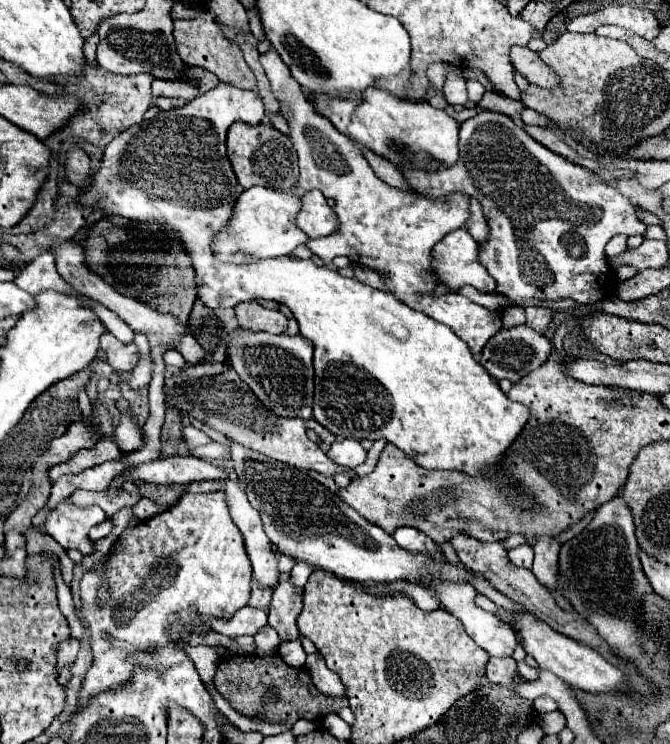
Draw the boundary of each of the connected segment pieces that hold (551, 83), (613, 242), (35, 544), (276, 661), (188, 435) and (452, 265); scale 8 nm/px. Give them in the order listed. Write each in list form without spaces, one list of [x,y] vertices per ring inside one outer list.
[[[520,45],[512,47],[510,49],[510,57],[512,57],[514,69],[520,71],[530,83],[536,83],[540,87],[558,87],[556,75],[528,47],[520,47]]]
[[[625,235],[614,236],[606,245],[606,255],[619,255],[623,253],[627,248],[627,239]]]
[[[30,533],[30,537],[26,537],[26,553],[28,553],[28,555],[34,555],[43,552],[52,552],[59,557],[60,563],[62,563],[64,581],[66,581],[66,585],[70,585],[74,563],[68,559],[68,555],[66,555],[64,548],[58,545],[51,536]]]
[[[230,655],[224,657],[214,675],[216,689],[232,703],[232,709],[244,717],[268,723],[294,723],[298,719],[320,721],[328,713],[336,713],[348,705],[346,699],[332,699],[322,695],[308,675],[308,671],[286,665],[280,655]]]
[[[192,425],[184,427],[182,429],[182,435],[188,441],[188,445],[206,445],[206,443],[210,443],[210,437],[204,431],[200,431],[200,429],[192,427]]]
[[[466,227],[450,231],[434,247],[432,269],[438,279],[456,291],[464,285],[472,285],[484,293],[496,293],[496,283],[478,261],[478,243]]]

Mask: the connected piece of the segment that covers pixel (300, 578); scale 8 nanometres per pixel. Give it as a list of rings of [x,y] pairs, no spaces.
[[[296,563],[294,567],[292,567],[292,583],[296,583],[298,587],[304,587],[306,585],[306,581],[308,581],[308,577],[310,577],[310,573],[312,573],[312,565],[308,565],[308,563]]]

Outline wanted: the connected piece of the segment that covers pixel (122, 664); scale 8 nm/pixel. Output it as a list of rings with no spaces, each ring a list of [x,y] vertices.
[[[224,491],[214,493],[184,493],[170,509],[158,513],[134,529],[126,529],[120,539],[114,543],[108,565],[104,569],[108,573],[108,581],[112,585],[112,599],[106,605],[96,603],[96,587],[100,577],[92,571],[84,571],[80,581],[80,617],[86,619],[90,633],[90,647],[94,653],[94,663],[86,673],[80,691],[80,703],[88,703],[88,699],[100,691],[116,687],[130,679],[132,665],[128,661],[128,653],[134,651],[150,651],[156,647],[164,647],[168,643],[178,643],[180,633],[190,631],[190,623],[202,623],[204,617],[222,617],[230,619],[238,609],[248,605],[250,599],[250,583],[252,583],[252,567],[242,541],[240,529],[234,525]]]

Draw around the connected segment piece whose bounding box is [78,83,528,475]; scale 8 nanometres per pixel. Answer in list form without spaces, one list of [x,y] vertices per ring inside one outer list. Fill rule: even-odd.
[[[220,83],[218,87],[210,89],[208,93],[192,99],[190,103],[186,103],[184,107],[172,109],[168,113],[162,113],[162,117],[152,119],[152,123],[140,123],[136,127],[128,127],[126,131],[122,131],[120,135],[116,135],[112,139],[112,143],[108,143],[108,147],[104,149],[104,155],[100,159],[98,169],[94,171],[94,175],[90,177],[90,189],[80,189],[80,197],[78,203],[82,207],[96,207],[104,213],[108,213],[110,217],[118,215],[124,217],[128,221],[134,223],[160,223],[170,227],[170,231],[180,239],[180,243],[184,245],[184,251],[188,253],[188,257],[192,259],[194,271],[196,271],[196,283],[198,283],[198,297],[200,301],[210,307],[210,309],[224,309],[224,307],[234,307],[240,301],[254,301],[254,299],[268,299],[268,301],[276,301],[276,303],[284,303],[296,317],[298,325],[300,325],[300,333],[304,339],[314,343],[314,375],[316,375],[316,391],[314,391],[314,419],[318,419],[320,425],[324,425],[326,429],[330,429],[334,435],[338,437],[352,437],[352,439],[370,439],[376,441],[378,437],[384,437],[388,443],[400,447],[408,457],[412,457],[418,465],[426,467],[426,469],[458,469],[458,471],[466,471],[470,475],[486,475],[490,473],[494,467],[498,467],[496,463],[502,461],[502,455],[506,453],[506,449],[510,447],[512,439],[516,439],[516,435],[522,431],[524,423],[528,421],[528,409],[522,403],[514,403],[510,401],[498,387],[498,381],[492,379],[488,375],[488,371],[474,361],[468,345],[458,339],[458,335],[448,327],[442,325],[438,321],[434,321],[432,317],[410,309],[408,305],[404,305],[402,301],[394,299],[392,293],[374,289],[358,279],[348,279],[344,275],[340,275],[336,269],[328,267],[328,265],[316,265],[310,259],[298,259],[298,257],[276,257],[276,259],[258,259],[252,263],[242,263],[242,265],[234,265],[234,263],[222,263],[216,259],[214,251],[212,251],[212,239],[230,223],[232,217],[232,209],[234,203],[238,199],[238,179],[232,171],[232,165],[226,157],[226,131],[234,121],[244,121],[250,125],[258,125],[262,123],[262,97],[258,91],[244,91],[240,87],[232,87],[230,83]]]

